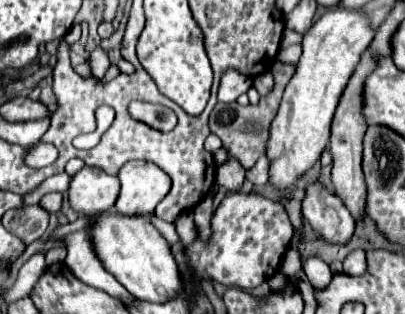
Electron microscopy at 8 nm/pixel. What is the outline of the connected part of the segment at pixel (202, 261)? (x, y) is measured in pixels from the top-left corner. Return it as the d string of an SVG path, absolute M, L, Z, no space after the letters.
M230 193L212 215L212 241L202 243L198 239L192 247L186 247L186 255L198 279L214 279L228 287L252 289L278 271L290 239L292 223L280 203L258 195Z

